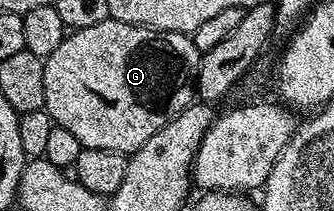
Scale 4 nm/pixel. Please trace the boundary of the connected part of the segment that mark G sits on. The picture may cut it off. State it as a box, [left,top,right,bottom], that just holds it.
[43,17,201,157]

